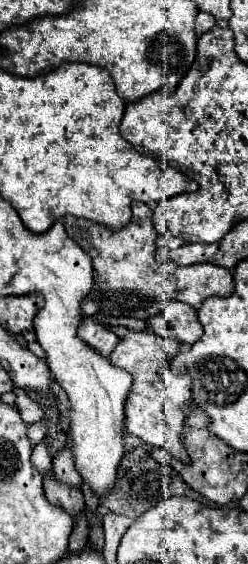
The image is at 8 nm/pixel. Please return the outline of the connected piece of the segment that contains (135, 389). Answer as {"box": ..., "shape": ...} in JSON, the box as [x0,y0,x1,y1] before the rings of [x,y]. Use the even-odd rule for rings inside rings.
{"box":[110,328,192,446],"shape":[[[116,328],[114,332],[120,342],[112,350],[110,362],[132,376],[132,388],[126,396],[124,428],[144,440],[148,446],[166,446],[166,428],[170,426],[174,432],[180,432],[186,420],[182,406],[192,402],[190,376],[170,374],[170,360],[182,350],[182,344],[158,338],[154,332],[134,332],[128,328]]]}

